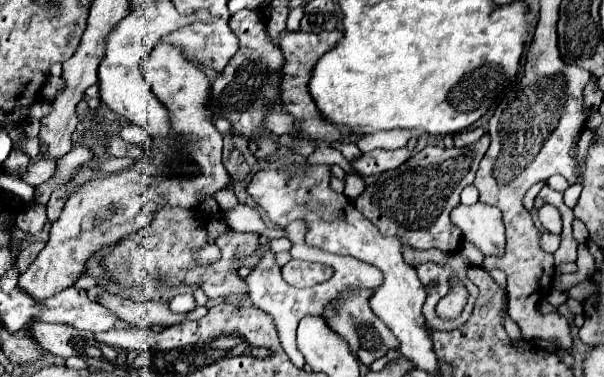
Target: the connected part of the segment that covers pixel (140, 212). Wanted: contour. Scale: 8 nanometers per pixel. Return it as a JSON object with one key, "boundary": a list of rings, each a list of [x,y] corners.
{"boundary":[[[156,43],[156,47],[142,59],[140,69],[142,69],[142,75],[144,75],[152,95],[170,113],[170,123],[172,123],[170,137],[172,139],[164,141],[158,137],[156,139],[150,137],[152,145],[144,147],[144,155],[132,167],[128,167],[120,173],[106,175],[106,177],[90,179],[70,193],[62,215],[58,217],[58,221],[52,223],[48,245],[40,251],[38,259],[28,267],[28,271],[19,277],[19,287],[36,299],[46,299],[46,297],[56,295],[62,289],[70,287],[82,275],[84,263],[88,257],[92,257],[102,247],[108,247],[108,245],[116,243],[118,239],[146,227],[160,207],[166,207],[166,205],[172,207],[174,205],[174,207],[192,209],[198,205],[198,197],[214,195],[222,187],[230,185],[230,177],[228,177],[228,173],[222,165],[222,157],[220,157],[222,155],[222,135],[214,127],[212,111],[208,105],[210,103],[210,81],[208,81],[208,77],[198,67],[194,67],[190,61],[186,61],[180,49],[170,47],[166,43]]]}

